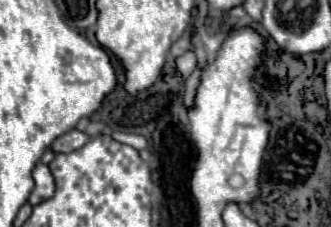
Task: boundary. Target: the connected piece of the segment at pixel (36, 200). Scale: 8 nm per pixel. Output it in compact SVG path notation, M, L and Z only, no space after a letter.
M42 162L36 164L32 178L34 178L34 190L32 190L28 202L32 206L36 206L36 204L40 204L42 200L48 200L54 194L54 178L50 174L50 168Z

